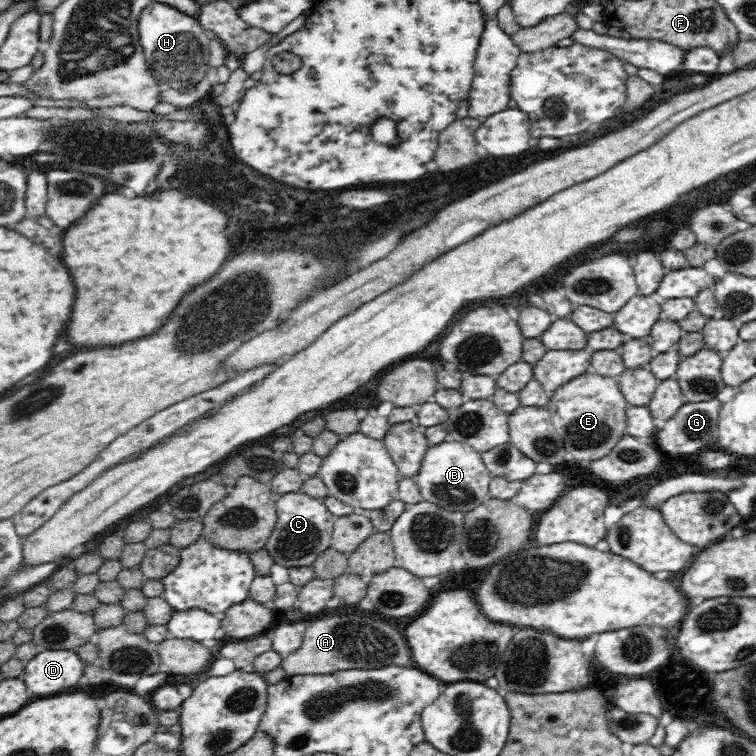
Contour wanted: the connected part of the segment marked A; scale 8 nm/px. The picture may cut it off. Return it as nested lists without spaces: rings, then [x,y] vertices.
[[[416,613],[402,618],[387,617],[389,624],[368,616],[346,616],[346,614],[314,619],[302,634],[304,640],[300,648],[288,656],[283,656],[280,667],[288,676],[293,677],[305,674],[330,674],[337,670],[360,668],[370,670],[390,664],[412,666],[408,642],[402,638],[402,635],[406,634],[405,629],[419,616],[420,614]]]

